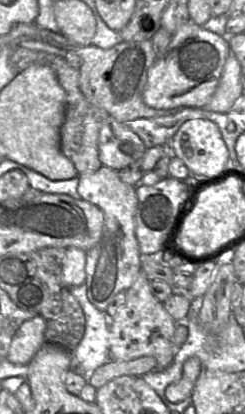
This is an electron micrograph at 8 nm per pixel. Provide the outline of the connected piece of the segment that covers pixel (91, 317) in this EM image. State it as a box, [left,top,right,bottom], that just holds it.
[70,284,111,376]

